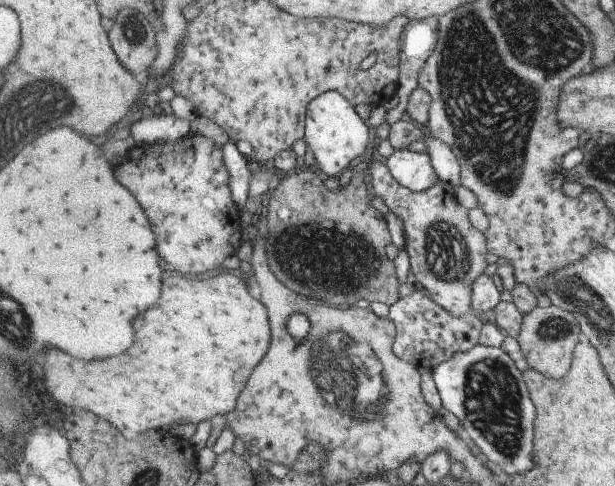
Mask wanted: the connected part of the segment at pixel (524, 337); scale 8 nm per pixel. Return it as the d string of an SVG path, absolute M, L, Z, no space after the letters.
M555 304L533 309L524 317L523 329L517 337L529 367L551 379L564 378L571 371L575 350L582 339L584 332L575 313Z

